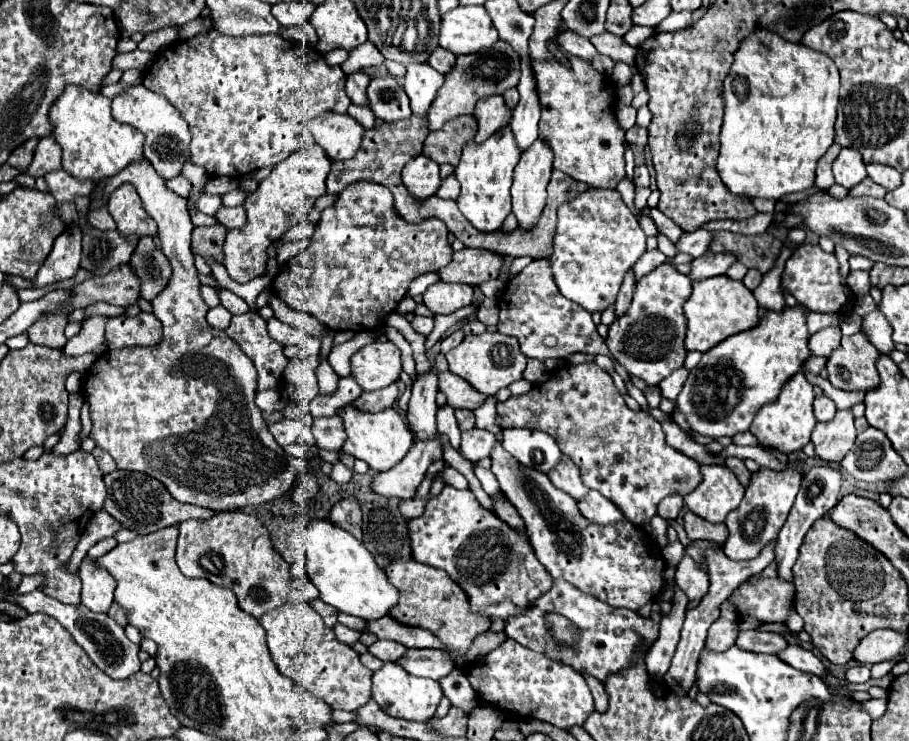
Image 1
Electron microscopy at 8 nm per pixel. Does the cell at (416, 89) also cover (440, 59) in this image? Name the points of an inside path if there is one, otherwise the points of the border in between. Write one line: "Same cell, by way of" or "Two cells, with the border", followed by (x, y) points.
Two cells, with the border (428, 63), (435, 70), (437, 70), (437, 72), (440, 72), (444, 75)

